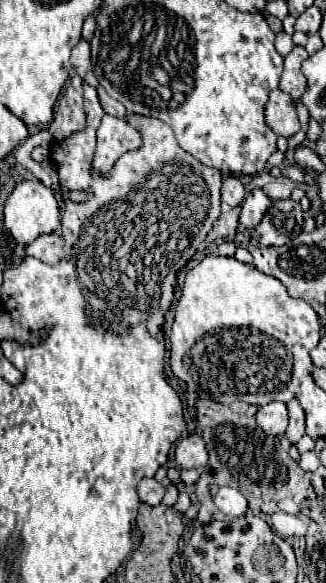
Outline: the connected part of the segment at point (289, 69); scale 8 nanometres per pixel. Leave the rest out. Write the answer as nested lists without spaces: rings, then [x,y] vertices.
[[[295,46],[287,56],[285,56],[285,66],[283,66],[283,74],[279,80],[279,88],[283,92],[289,92],[293,100],[301,100],[305,88],[307,88],[307,80],[301,72],[301,62],[307,58],[307,50],[303,46]]]

